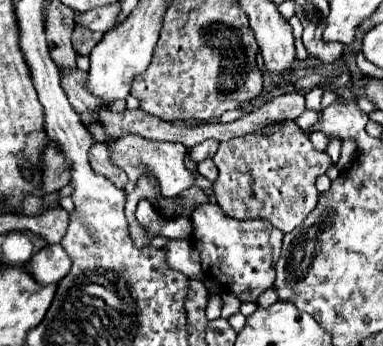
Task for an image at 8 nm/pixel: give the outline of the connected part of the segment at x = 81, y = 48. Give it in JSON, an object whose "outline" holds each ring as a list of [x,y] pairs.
{"outline":[[[75,25],[75,31],[73,31],[73,49],[81,55],[89,55],[91,49],[101,41],[103,33],[93,33],[89,31],[87,27],[81,27],[81,25]]]}

